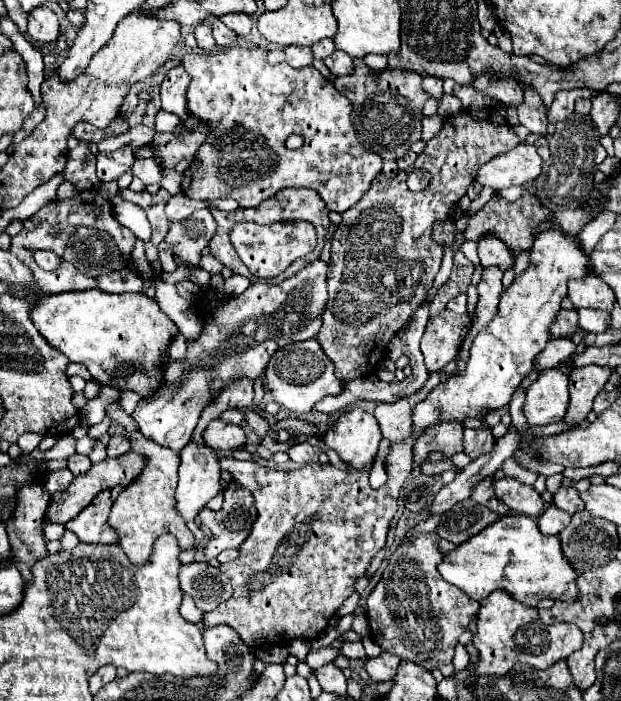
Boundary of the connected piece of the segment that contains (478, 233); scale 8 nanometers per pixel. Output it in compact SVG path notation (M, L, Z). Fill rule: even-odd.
M525 191L519 200L515 202L507 202L505 198L497 198L493 196L487 206L483 206L481 210L477 210L475 214L471 214L471 220L469 220L469 228L465 232L465 240L479 240L483 234L487 232L495 232L499 234L499 238L505 240L505 244L509 248L515 250L515 254L519 254L521 250L529 250L531 248L531 242L535 236L531 236L531 232L535 230L535 226L539 226L541 222L545 222L545 218L549 218L549 210L531 194L531 192Z

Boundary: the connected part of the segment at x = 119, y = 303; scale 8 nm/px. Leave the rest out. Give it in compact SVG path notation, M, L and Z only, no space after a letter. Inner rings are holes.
M97 288L79 294L51 294L35 306L35 310L31 310L31 320L53 348L63 352L71 362L83 364L91 378L95 378L101 386L113 386L119 394L131 390L141 398L149 398L161 388L165 378L163 352L169 350L173 336L179 332L175 322L171 322L171 318L167 318L159 304L147 294L105 294Z

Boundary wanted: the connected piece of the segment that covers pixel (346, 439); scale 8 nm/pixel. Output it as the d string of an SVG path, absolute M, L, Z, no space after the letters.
M361 408L341 412L341 416L331 422L323 434L323 442L335 450L343 462L357 470L371 470L381 438L375 416Z

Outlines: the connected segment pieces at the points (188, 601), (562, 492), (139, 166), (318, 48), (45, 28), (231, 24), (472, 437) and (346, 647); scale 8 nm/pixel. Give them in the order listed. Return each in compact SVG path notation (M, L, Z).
M183 594L183 602L181 602L181 616L183 616L187 622L191 622L191 624L199 624L199 622L201 622L201 618L203 618L203 612L195 606L193 598L191 598L191 596L187 596L187 594Z
M563 486L563 488L559 488L559 492L555 494L553 502L555 502L557 508L565 510L565 512L571 514L571 516L573 516L575 512L579 512L579 510L585 508L585 506L583 506L583 500L577 496L577 490L575 490L573 486Z
M135 158L131 172L135 178L139 178L145 186L149 184L159 184L161 182L161 168L157 166L159 162L155 162L155 158Z
M321 40L321 42L317 42L315 46L313 46L313 58L317 58L317 60L323 60L323 58L327 58L327 56L331 56L335 52L335 44L333 44L333 40Z
M35 8L29 12L29 36L41 42L53 42L59 36L57 16L49 8Z
M223 14L223 16L221 16L221 22L223 22L227 28L231 28L233 32L237 32L239 36L249 34L249 30L251 30L251 26L253 26L251 16L247 16L247 14Z
M465 428L463 430L463 452L475 460L483 454L487 454L493 448L493 434L487 428Z
M343 642L339 652L349 660L361 660L365 656L365 648L361 642Z

